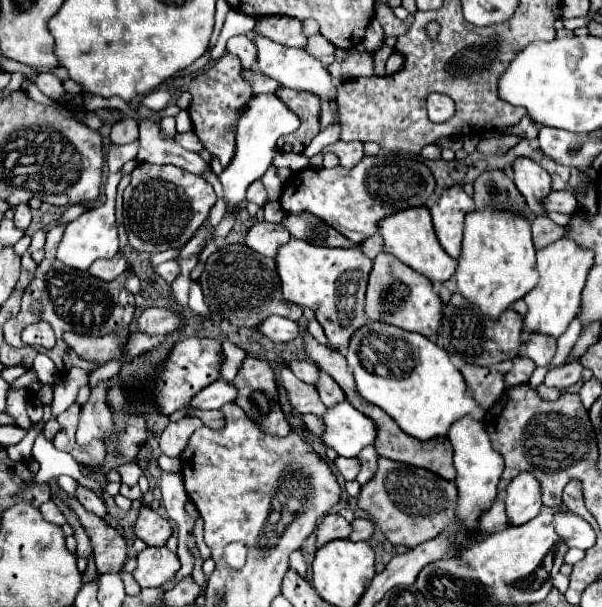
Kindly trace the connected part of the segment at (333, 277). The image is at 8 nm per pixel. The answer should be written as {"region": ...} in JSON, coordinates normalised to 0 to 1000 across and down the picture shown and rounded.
{"region":[[[483,394],[477,404],[470,404],[457,430],[473,496],[517,506],[543,552],[543,572],[556,578],[576,575],[583,552],[610,529],[603,516],[603,499],[620,430],[593,407],[547,410],[523,407],[497,394]]]}

